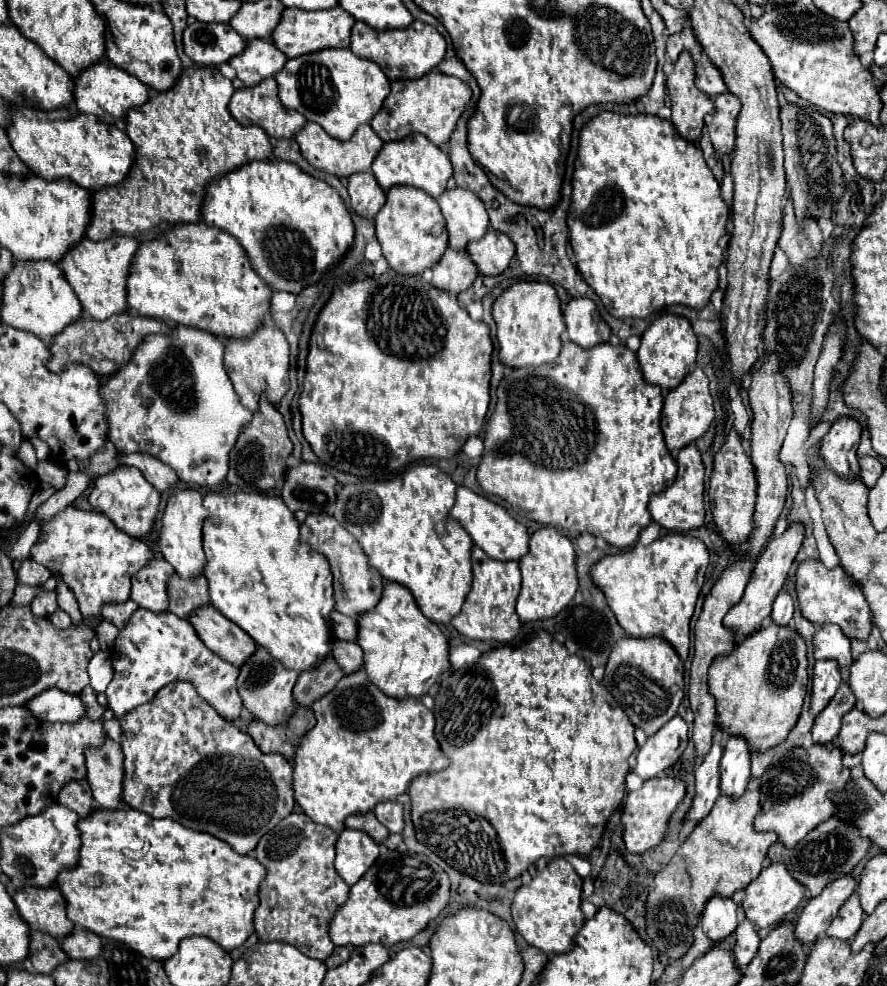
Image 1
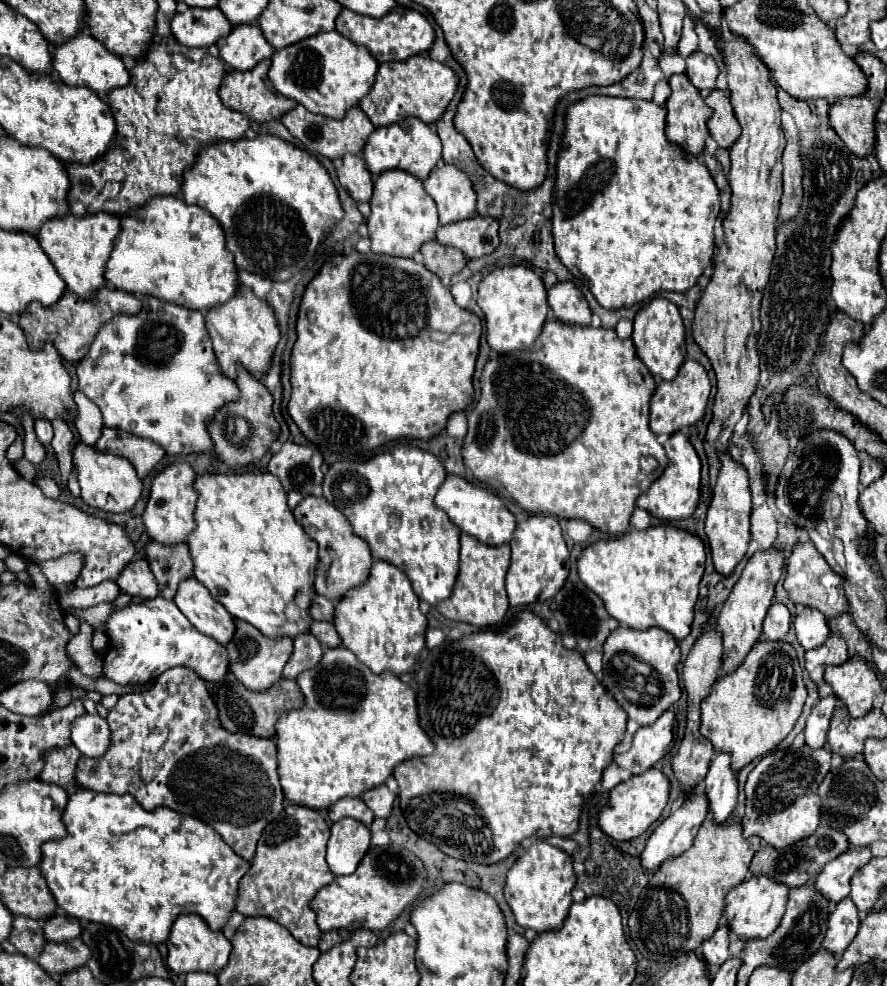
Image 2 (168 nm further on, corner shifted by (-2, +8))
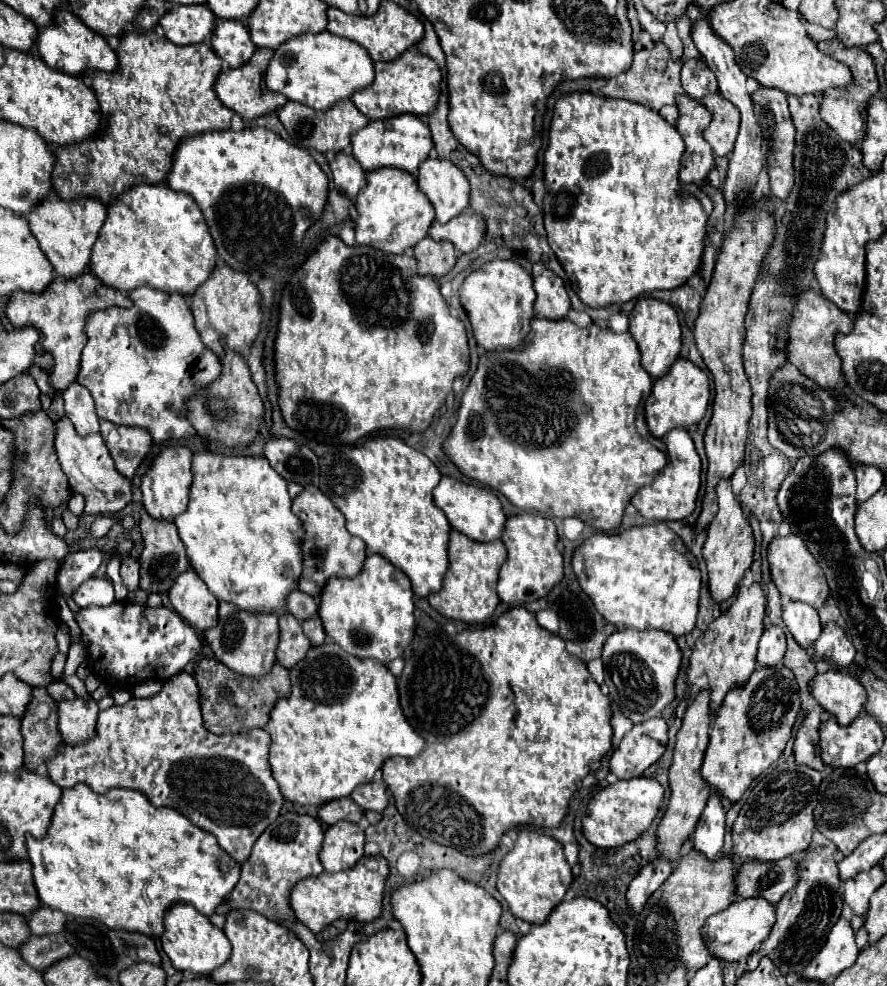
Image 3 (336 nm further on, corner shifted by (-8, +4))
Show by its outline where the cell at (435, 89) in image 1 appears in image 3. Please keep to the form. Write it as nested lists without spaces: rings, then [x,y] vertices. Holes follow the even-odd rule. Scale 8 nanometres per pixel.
[[[410,49],[406,51],[406,55],[400,55],[398,59],[394,59],[394,63],[374,63],[372,85],[364,87],[362,91],[356,91],[352,95],[352,103],[368,119],[386,119],[402,113],[426,115],[432,109],[436,109],[440,83],[442,83],[442,75],[438,65],[430,57]]]

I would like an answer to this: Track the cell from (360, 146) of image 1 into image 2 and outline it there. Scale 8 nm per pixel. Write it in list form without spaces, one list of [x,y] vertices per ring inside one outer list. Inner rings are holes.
[[[298,105],[294,111],[286,113],[284,119],[280,119],[286,129],[302,141],[302,145],[310,151],[316,151],[328,159],[342,159],[344,155],[362,155],[364,151],[364,145],[366,145],[366,139],[374,133],[374,125],[372,121],[368,119],[368,115],[364,115],[364,111],[360,107],[352,107],[348,111],[348,115],[342,119],[342,121],[336,121],[336,119],[330,119],[330,117],[324,117],[324,115],[316,115],[316,113],[310,113],[308,109],[304,109],[302,105]]]

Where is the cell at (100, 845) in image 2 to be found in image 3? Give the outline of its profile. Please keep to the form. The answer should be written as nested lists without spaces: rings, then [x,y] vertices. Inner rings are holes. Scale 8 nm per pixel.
[[[76,783],[70,789],[62,789],[46,835],[42,839],[26,839],[26,849],[38,899],[46,907],[102,921],[110,929],[118,927],[150,937],[162,935],[164,911],[174,901],[192,903],[202,915],[210,917],[240,877],[240,865],[222,851],[214,835],[202,831],[174,809],[154,807],[140,791],[122,787],[94,793],[88,785]]]

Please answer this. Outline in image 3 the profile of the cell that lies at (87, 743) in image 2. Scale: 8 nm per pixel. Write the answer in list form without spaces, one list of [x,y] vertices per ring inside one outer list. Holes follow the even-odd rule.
[[[74,697],[60,699],[58,703],[58,731],[62,731],[62,739],[66,743],[80,743],[94,735],[98,703],[94,699]]]

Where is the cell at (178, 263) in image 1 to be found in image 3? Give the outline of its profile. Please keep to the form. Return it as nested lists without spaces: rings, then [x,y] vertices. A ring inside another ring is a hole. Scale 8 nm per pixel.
[[[158,183],[158,187],[134,187],[134,191],[126,191],[122,199],[114,199],[108,207],[106,223],[98,233],[94,243],[94,253],[90,255],[90,271],[102,279],[108,287],[118,291],[132,291],[142,285],[166,291],[166,293],[180,293],[192,295],[198,285],[202,285],[216,263],[214,241],[208,233],[206,221],[202,211],[194,203],[194,199],[182,191],[172,191],[168,185]]]

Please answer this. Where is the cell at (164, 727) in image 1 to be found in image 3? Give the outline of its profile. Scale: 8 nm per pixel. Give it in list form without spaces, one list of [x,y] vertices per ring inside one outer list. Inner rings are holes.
[[[180,673],[164,681],[160,693],[136,699],[132,697],[124,705],[114,705],[98,713],[96,735],[78,745],[62,741],[58,755],[46,759],[48,777],[58,787],[74,787],[76,783],[88,783],[96,793],[106,793],[112,787],[126,787],[142,791],[152,805],[170,807],[188,817],[200,829],[216,835],[218,845],[238,863],[244,863],[256,843],[258,835],[276,821],[284,797],[274,781],[268,765],[270,735],[264,729],[248,729],[236,735],[210,733],[200,715],[198,685],[190,673]]]

